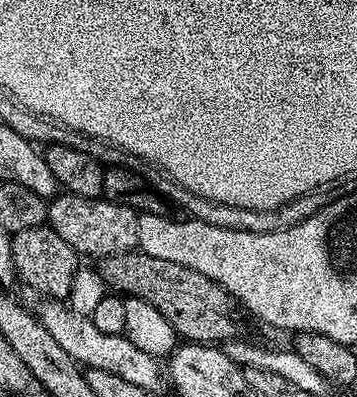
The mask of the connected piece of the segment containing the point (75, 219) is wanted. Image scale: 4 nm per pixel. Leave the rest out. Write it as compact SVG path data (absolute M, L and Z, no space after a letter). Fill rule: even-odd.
M68 193L54 196L48 204L47 225L82 256L93 255L95 259L102 259L122 255L137 247L138 212L129 206L119 205L103 197L93 199Z

